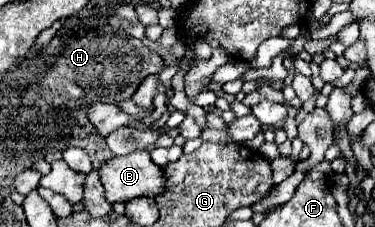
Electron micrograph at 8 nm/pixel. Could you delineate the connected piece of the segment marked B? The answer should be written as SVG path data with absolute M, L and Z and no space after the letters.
M148 150L112 158L98 172L110 204L128 202L140 196L154 198L166 190L166 176L162 168L152 162Z

